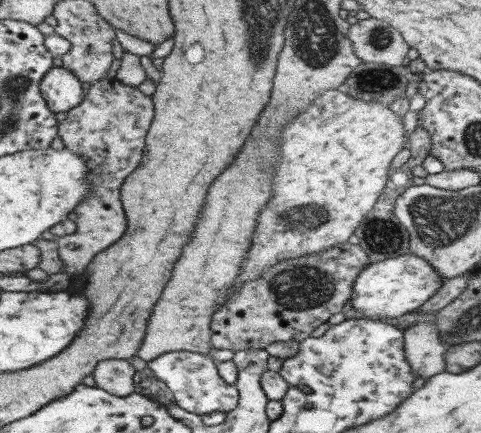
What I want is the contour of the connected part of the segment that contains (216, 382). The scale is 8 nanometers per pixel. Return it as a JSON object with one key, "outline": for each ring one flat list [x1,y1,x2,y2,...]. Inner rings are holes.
{"outline":[[192,351,166,353,155,361,148,363,154,378,166,383,167,393,182,409,190,413,206,415,212,412,231,412,239,407,239,389,227,382,219,372,219,364,210,355]]}

